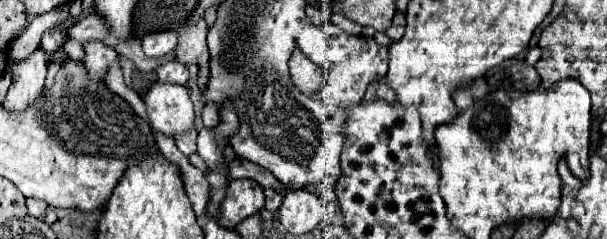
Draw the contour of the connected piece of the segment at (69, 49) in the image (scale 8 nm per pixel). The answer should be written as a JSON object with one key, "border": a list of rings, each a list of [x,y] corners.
{"border":[[[70,39],[70,41],[64,43],[64,47],[62,47],[62,55],[70,57],[70,59],[78,59],[78,61],[82,61],[82,59],[84,59],[84,43]]]}

